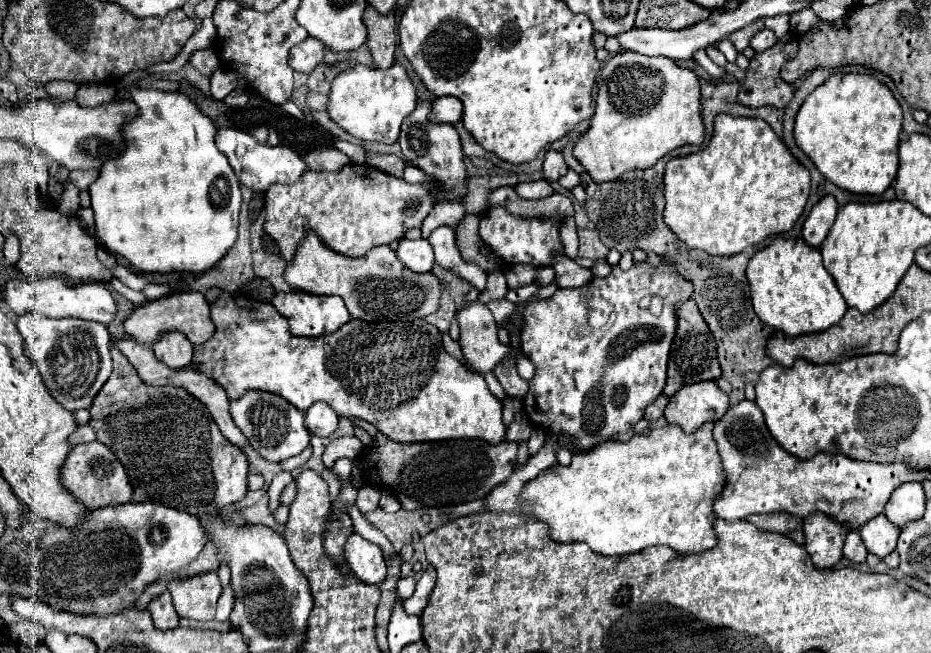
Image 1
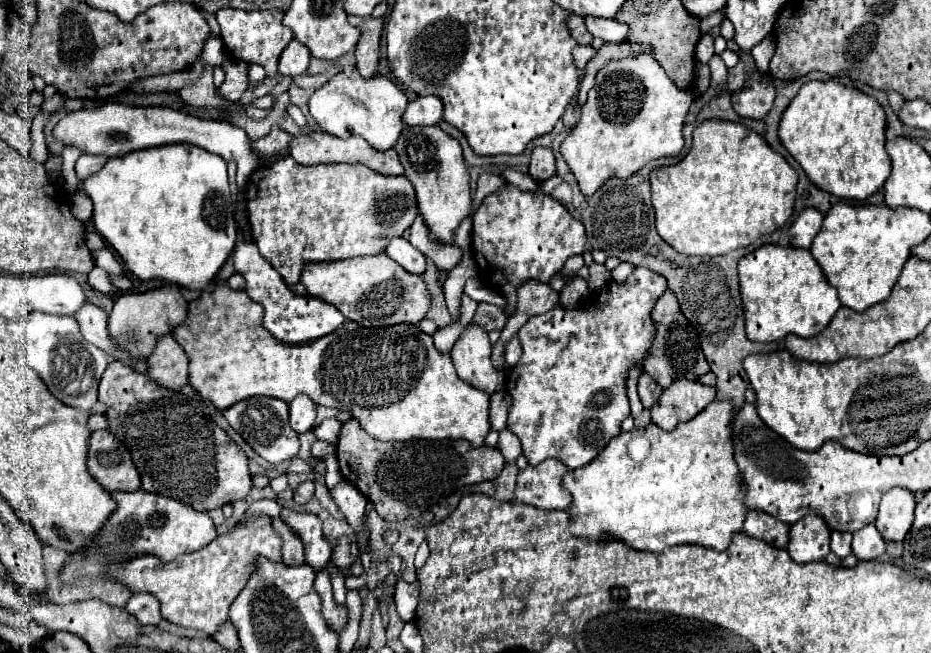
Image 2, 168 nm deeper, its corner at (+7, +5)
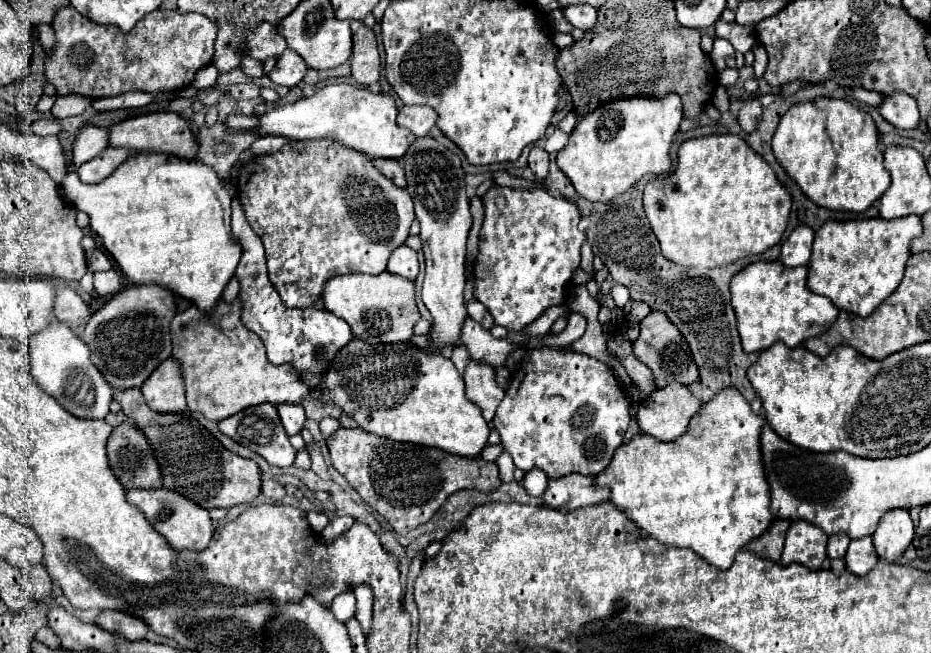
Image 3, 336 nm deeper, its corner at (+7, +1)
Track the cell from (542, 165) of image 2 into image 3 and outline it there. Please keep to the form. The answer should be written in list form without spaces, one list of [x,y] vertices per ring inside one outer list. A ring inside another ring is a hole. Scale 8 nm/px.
[[[532,148],[528,156],[528,168],[536,178],[544,178],[548,174],[548,152],[542,148]]]

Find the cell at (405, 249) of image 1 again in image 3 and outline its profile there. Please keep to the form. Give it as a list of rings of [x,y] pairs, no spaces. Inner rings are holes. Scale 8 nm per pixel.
[[[406,244],[398,246],[388,260],[388,272],[398,274],[398,276],[408,278],[408,280],[416,280],[416,276],[418,276],[418,256],[416,256],[416,252],[412,248],[408,248]]]

